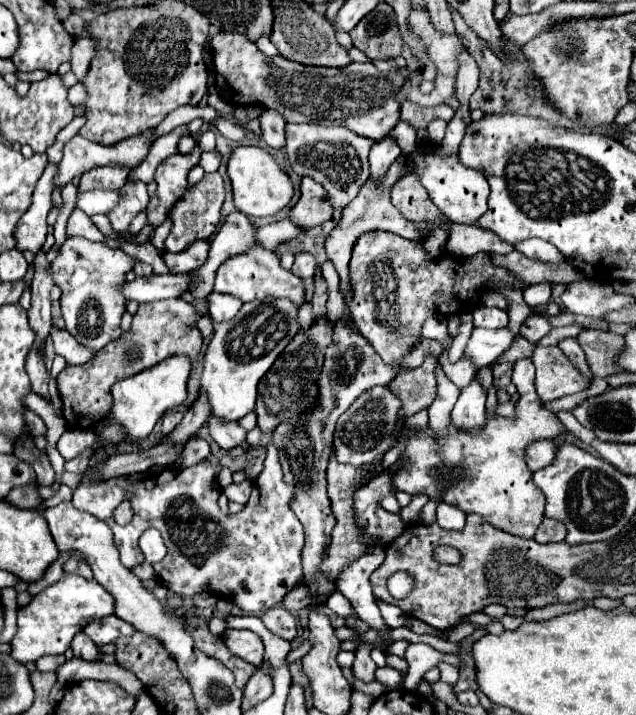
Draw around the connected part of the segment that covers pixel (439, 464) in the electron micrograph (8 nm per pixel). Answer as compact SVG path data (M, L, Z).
M530 358L514 362L512 378L518 380L520 400L514 418L488 418L482 436L468 436L450 426L450 434L434 438L430 428L424 432L408 432L408 446L402 454L404 466L394 474L396 490L408 494L426 492L432 500L448 502L484 516L494 528L532 538L544 520L544 494L532 484L532 472L524 462L524 448L538 438L554 438L564 432L556 414L548 412L534 390L534 366Z

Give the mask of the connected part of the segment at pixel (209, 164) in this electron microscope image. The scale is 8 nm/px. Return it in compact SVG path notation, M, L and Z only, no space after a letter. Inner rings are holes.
M217 150L202 152L202 156L200 156L200 166L202 166L206 172L216 172L220 164L221 154Z

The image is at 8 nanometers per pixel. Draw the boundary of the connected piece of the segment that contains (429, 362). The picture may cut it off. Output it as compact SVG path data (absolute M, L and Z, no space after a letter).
M426 356L424 364L396 376L388 388L402 400L400 416L412 416L428 408L436 398L436 356Z

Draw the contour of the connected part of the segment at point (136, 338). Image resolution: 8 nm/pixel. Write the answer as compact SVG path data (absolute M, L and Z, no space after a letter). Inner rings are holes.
M168 298L158 302L140 304L132 326L128 332L124 332L118 340L112 340L108 346L98 350L92 360L88 360L82 366L66 366L58 374L58 392L62 398L62 416L66 420L68 430L88 430L102 418L106 418L106 412L112 404L110 388L130 378L138 372L144 372L156 364L160 364L166 358L172 356L186 356L190 362L194 362L202 348L202 334L196 330L196 320L204 314L198 312L190 302L182 298Z

